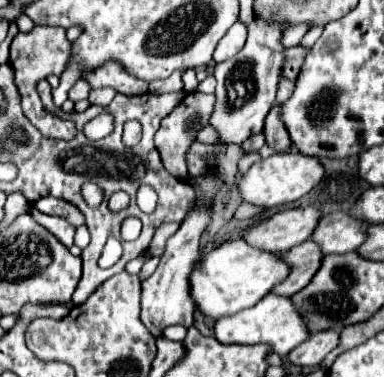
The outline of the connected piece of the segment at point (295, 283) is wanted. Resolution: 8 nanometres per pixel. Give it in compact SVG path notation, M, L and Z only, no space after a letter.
M311 240L293 246L289 252L281 254L281 260L285 260L285 264L289 266L289 276L283 282L279 282L271 290L271 294L293 296L301 288L305 288L309 280L315 276L317 268L321 266L321 256L321 250Z

